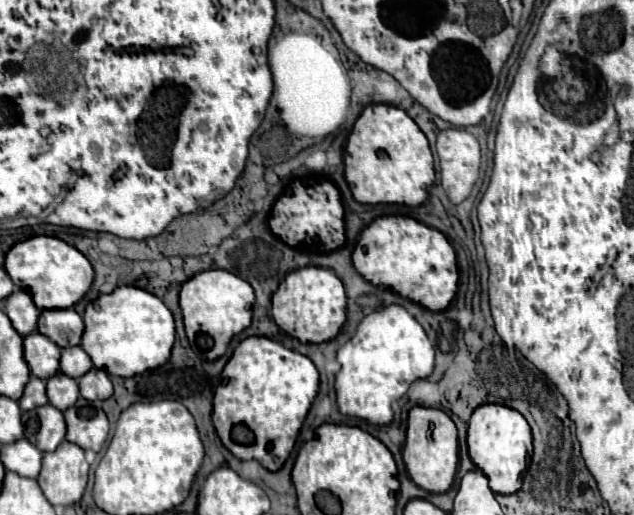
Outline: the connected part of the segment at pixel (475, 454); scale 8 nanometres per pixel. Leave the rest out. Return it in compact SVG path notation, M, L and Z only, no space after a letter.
M481 405L479 409L475 409L469 421L467 445L471 461L485 473L493 493L507 495L515 493L521 487L523 475L533 455L533 447L531 447L531 429L519 411L509 409L505 405Z

